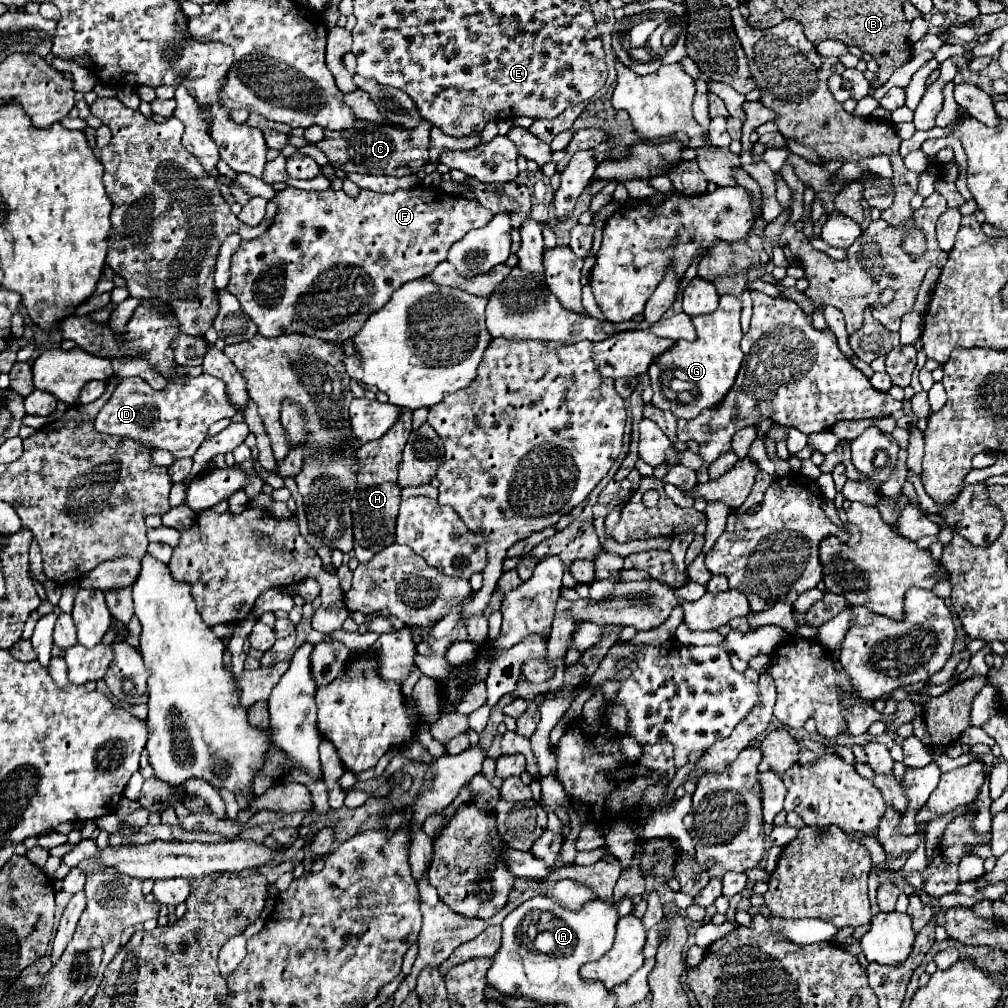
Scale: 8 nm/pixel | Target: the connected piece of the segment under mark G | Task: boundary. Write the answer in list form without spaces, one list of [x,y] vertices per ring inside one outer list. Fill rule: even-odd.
[[[724,294],[720,296],[718,308],[712,314],[692,316],[692,324],[696,328],[696,340],[676,340],[674,346],[664,350],[656,360],[652,360],[648,374],[654,390],[652,404],[660,410],[670,410],[676,418],[692,418],[698,416],[706,408],[714,408],[734,384],[736,372],[742,364],[742,328],[740,328],[742,302],[736,296]],[[690,392],[694,396],[692,402],[680,402],[678,394]]]

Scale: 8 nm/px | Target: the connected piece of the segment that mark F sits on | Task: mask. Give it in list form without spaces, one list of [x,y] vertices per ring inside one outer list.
[[[286,186],[276,192],[272,202],[278,206],[278,212],[270,228],[254,240],[242,240],[232,256],[228,292],[238,298],[242,310],[252,318],[262,336],[278,338],[296,332],[328,342],[344,342],[360,332],[368,316],[378,312],[394,290],[408,280],[432,272],[436,264],[446,260],[448,248],[456,240],[474,228],[486,226],[494,216],[474,198],[424,186],[392,194],[362,190],[356,198],[342,190],[306,192]]]

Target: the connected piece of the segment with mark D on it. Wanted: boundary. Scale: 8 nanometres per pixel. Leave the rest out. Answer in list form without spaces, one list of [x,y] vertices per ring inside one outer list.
[[[210,374],[182,376],[162,390],[154,390],[142,378],[120,378],[110,400],[98,412],[94,426],[98,432],[126,436],[152,450],[168,450],[174,460],[182,460],[196,454],[214,422],[232,418],[236,412],[238,410],[226,392],[226,384]]]

